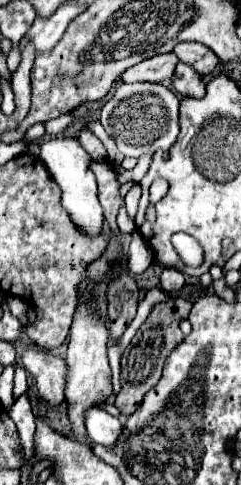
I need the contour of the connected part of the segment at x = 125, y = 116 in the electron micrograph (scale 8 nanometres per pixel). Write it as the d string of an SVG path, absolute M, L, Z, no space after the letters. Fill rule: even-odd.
M123 83L117 87L113 99L109 99L101 109L99 121L125 157L139 159L141 155L151 155L159 149L169 151L179 135L179 99L161 83Z

